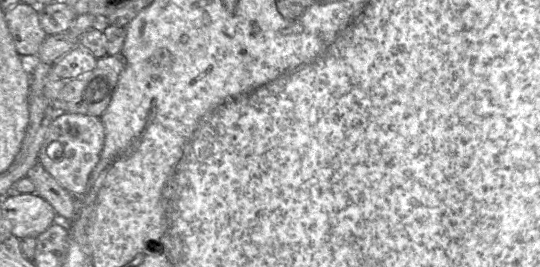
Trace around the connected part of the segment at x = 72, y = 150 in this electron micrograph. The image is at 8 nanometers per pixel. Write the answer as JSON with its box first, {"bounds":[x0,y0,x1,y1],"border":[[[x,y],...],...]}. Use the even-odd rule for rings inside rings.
{"bounds":[38,112,105,197],"border":[[[64,112],[59,115],[54,115],[52,123],[50,124],[50,127],[48,128],[48,131],[46,133],[45,139],[40,147],[38,161],[63,188],[74,195],[74,197],[81,197],[86,192],[92,172],[100,159],[100,154],[103,150],[104,143],[105,128],[102,123],[101,117]],[[52,142],[60,142],[62,144],[62,157],[52,159],[50,155],[47,155],[47,148],[51,148],[49,144]]]}

